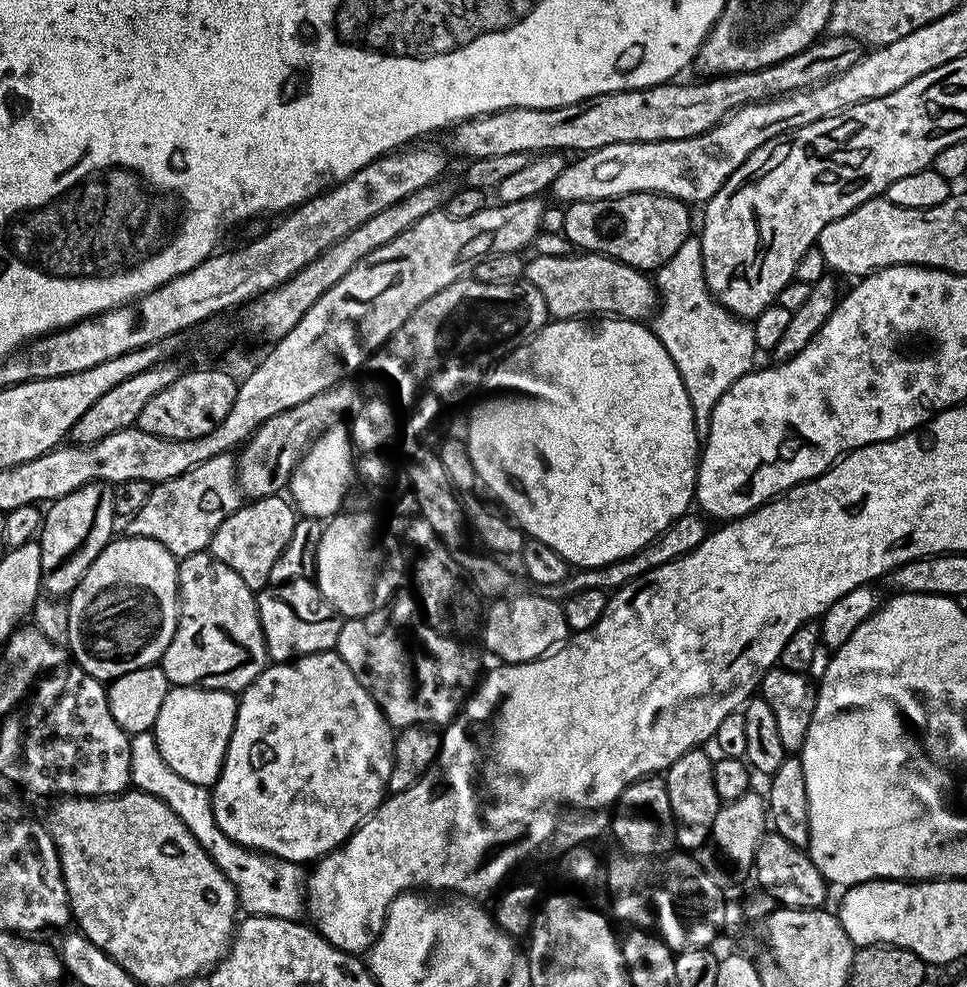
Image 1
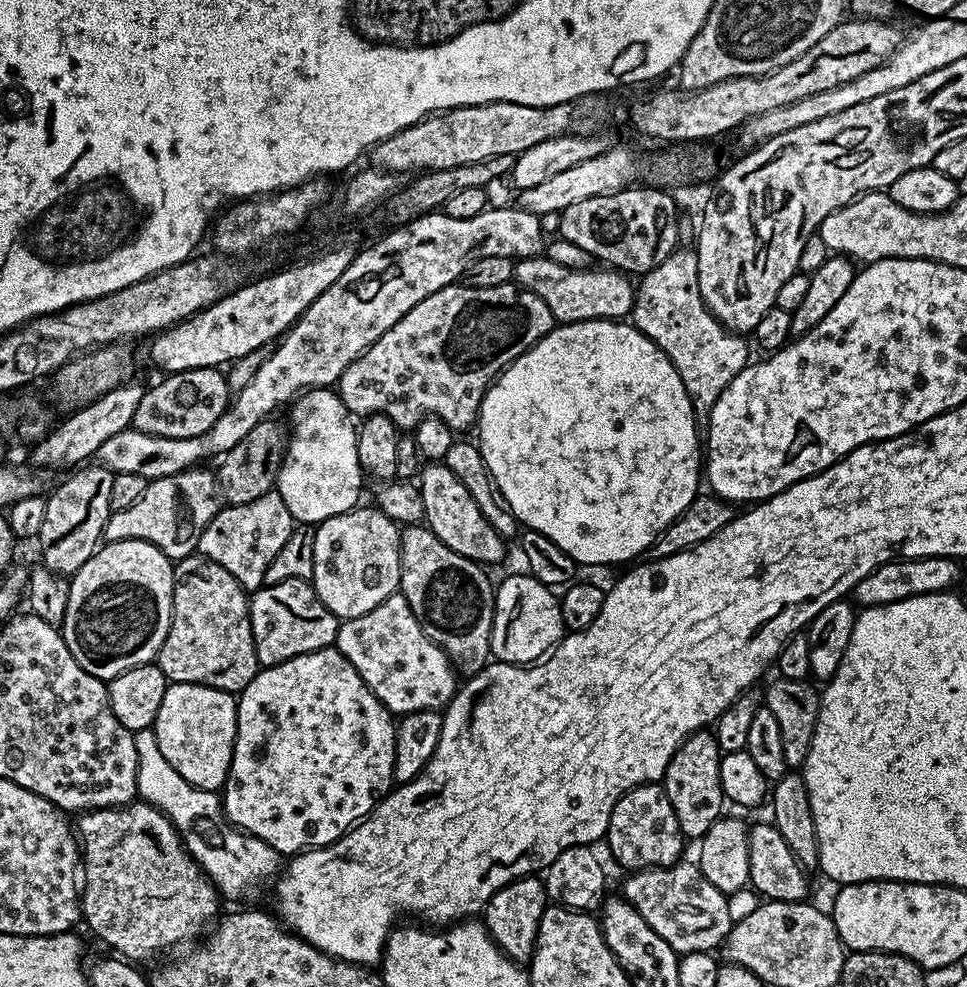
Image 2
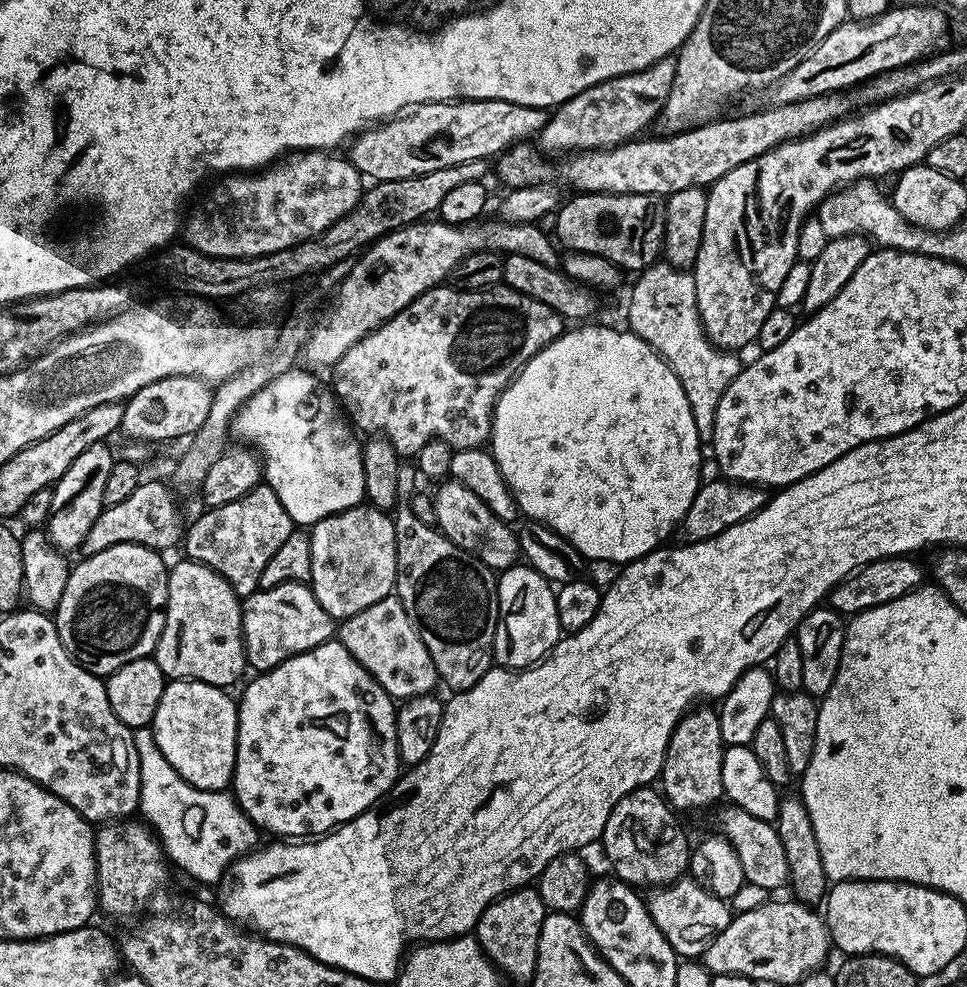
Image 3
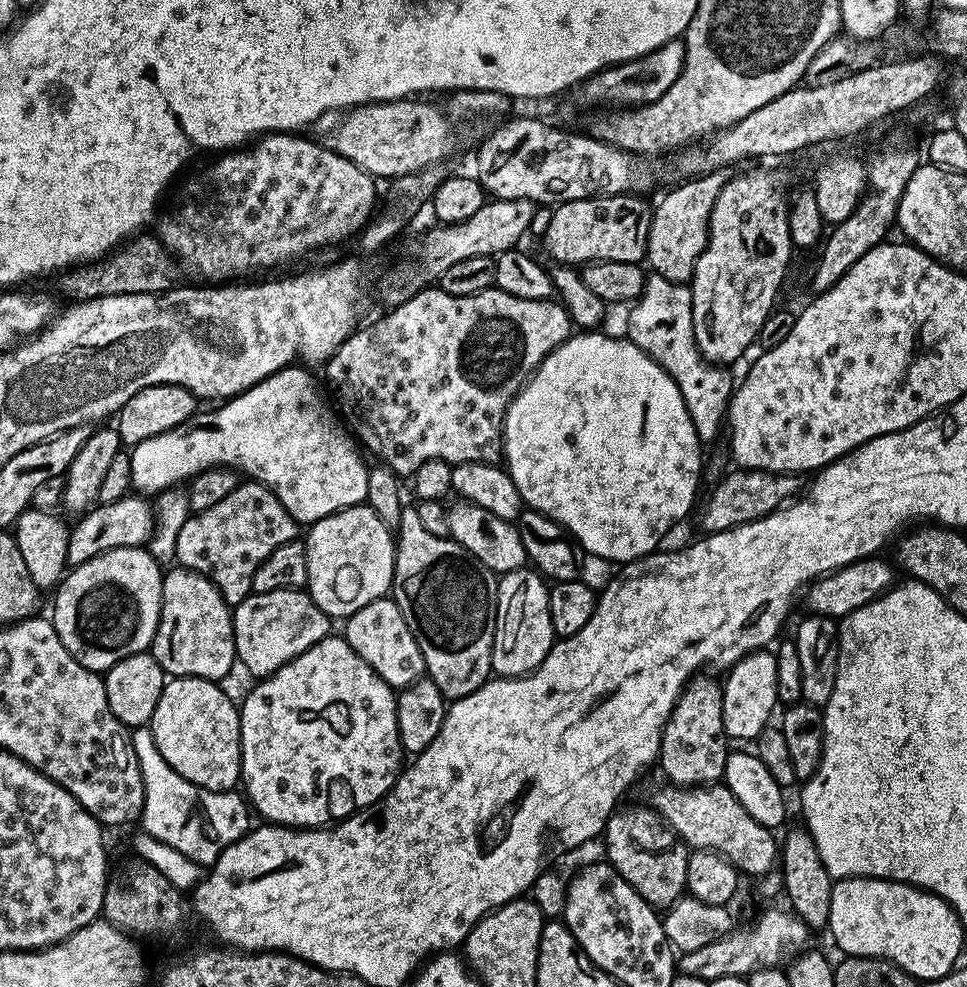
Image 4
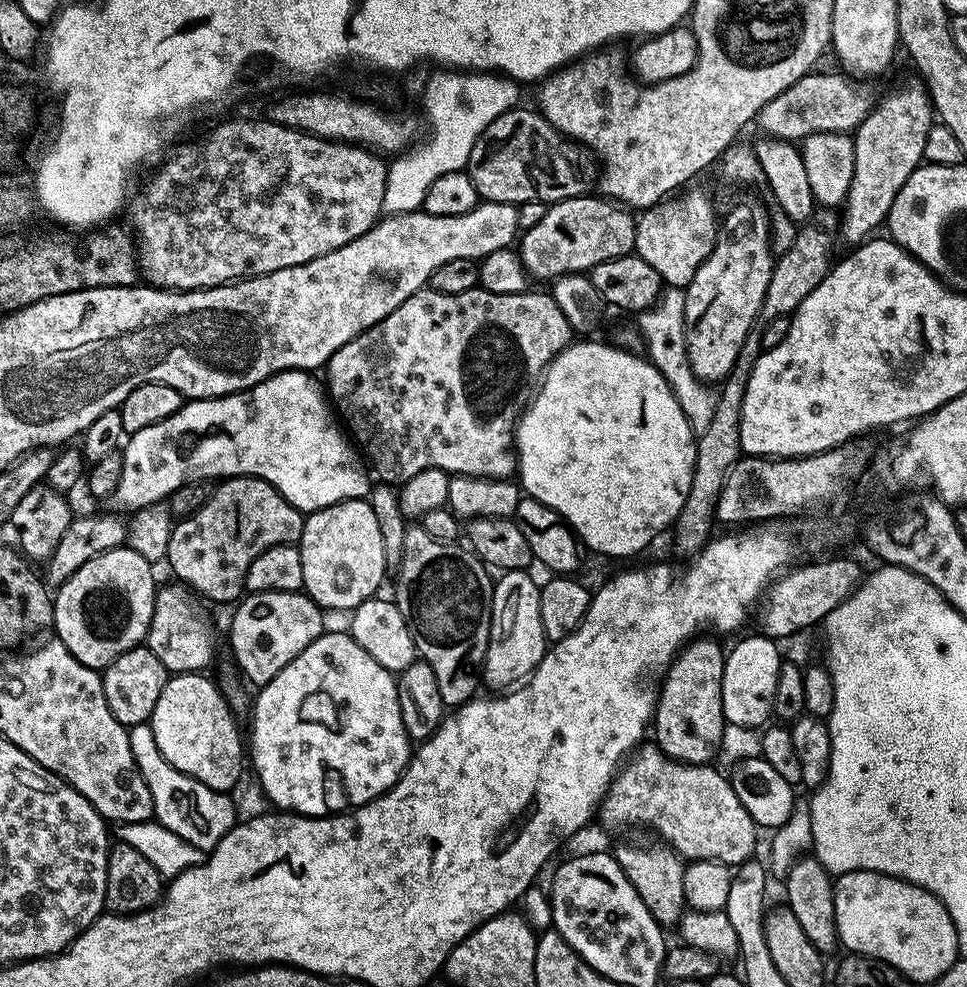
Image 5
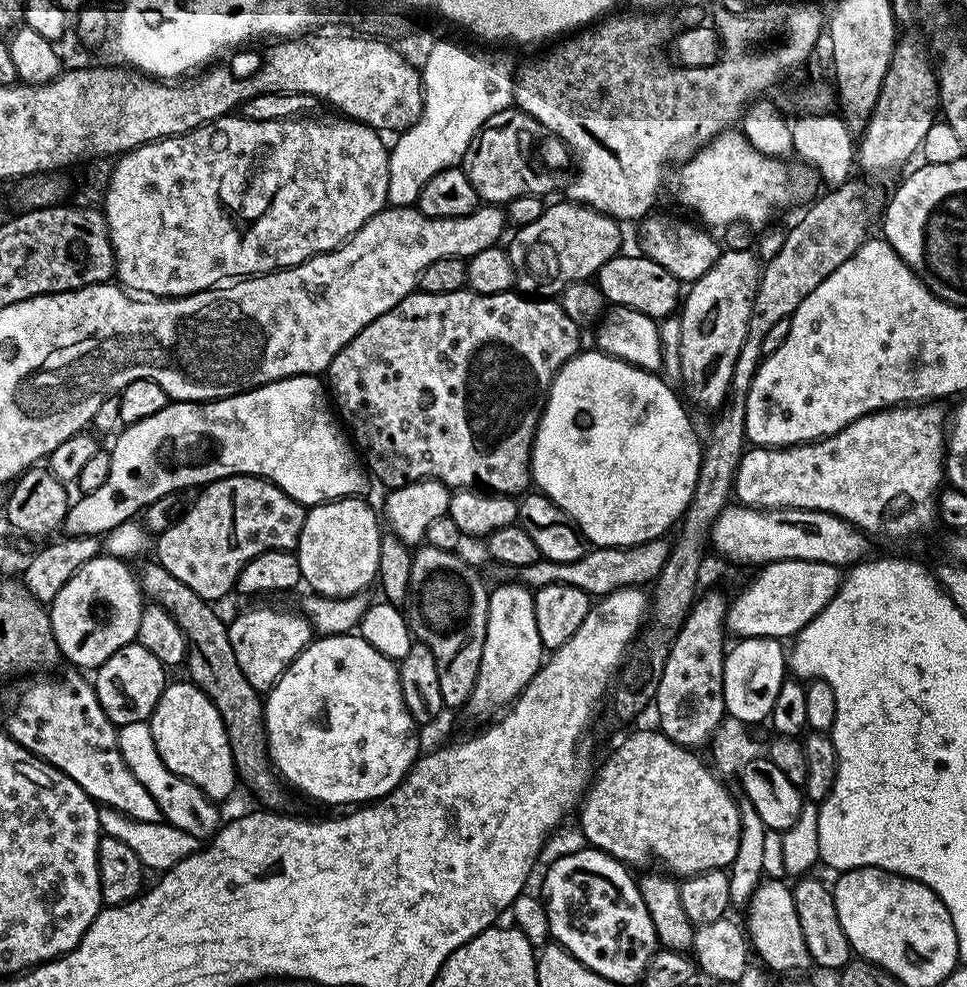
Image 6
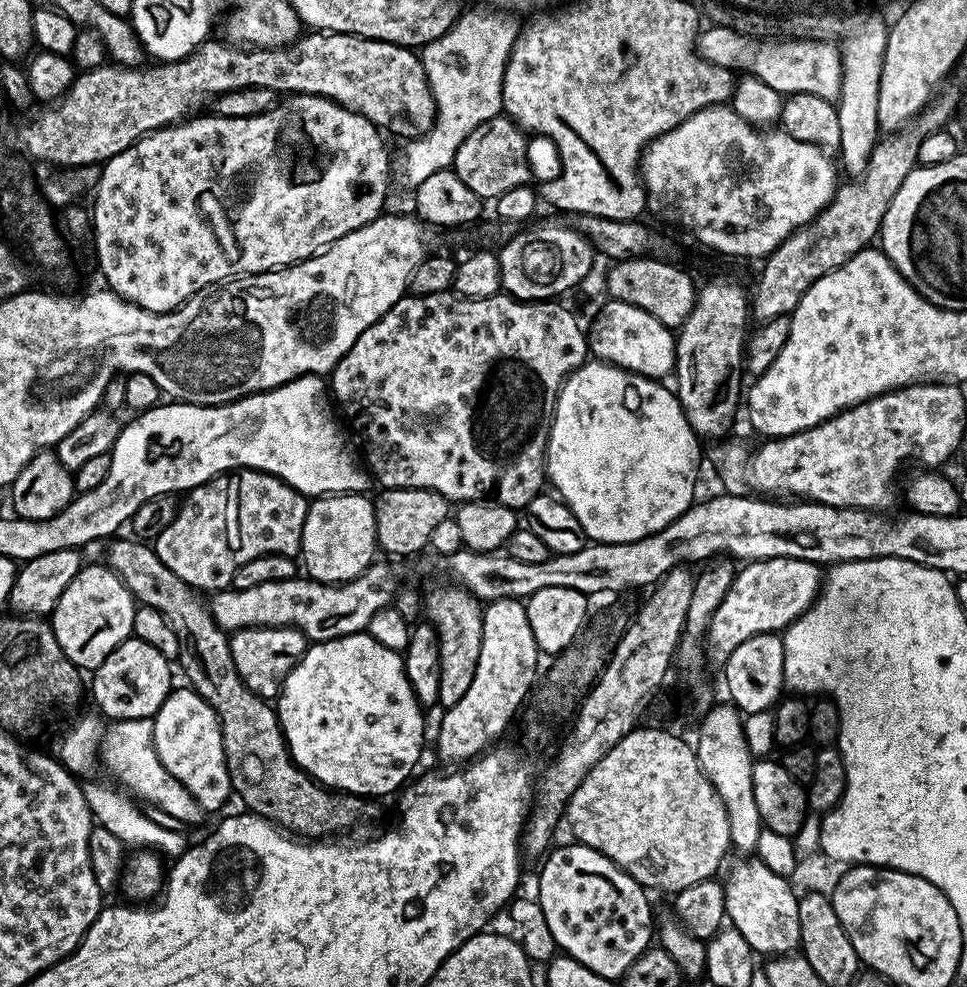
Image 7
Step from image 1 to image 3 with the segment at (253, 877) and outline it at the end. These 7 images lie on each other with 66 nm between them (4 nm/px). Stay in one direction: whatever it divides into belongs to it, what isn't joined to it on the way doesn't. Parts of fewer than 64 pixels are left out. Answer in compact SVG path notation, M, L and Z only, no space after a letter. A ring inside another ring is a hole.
M151 727L135 729L134 735L140 763L139 815L156 833L167 859L175 867L177 864L204 884L219 885L232 862L261 843L261 833L241 810L235 795L227 791L204 792L183 780L178 770L166 762L162 750L158 750Z

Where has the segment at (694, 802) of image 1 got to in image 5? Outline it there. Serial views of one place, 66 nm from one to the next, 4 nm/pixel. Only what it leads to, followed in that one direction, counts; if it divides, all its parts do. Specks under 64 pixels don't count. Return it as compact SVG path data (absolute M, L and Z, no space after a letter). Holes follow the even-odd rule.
M693 638L676 653L658 688L654 713L655 747L679 764L711 765L717 759L726 725L722 706L725 649L716 640Z

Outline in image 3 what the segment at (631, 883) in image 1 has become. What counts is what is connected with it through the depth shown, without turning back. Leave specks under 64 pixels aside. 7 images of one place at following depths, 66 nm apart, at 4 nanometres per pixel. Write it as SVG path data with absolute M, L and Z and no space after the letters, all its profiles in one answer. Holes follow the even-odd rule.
M691 878L675 880L667 887L660 886L655 889L652 897L647 897L648 912L652 921L662 930L666 942L675 950L680 958L700 958L705 950L726 930L732 920L734 912L729 901L720 900L710 890L706 890L698 881Z

